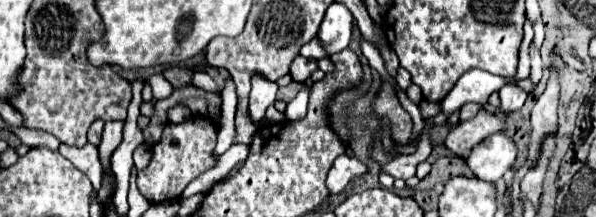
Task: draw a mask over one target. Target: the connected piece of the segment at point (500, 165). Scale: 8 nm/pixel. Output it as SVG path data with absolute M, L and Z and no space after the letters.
M504 133L486 137L470 151L466 159L472 173L488 183L500 179L508 169L512 169L514 161L516 161L516 145Z

